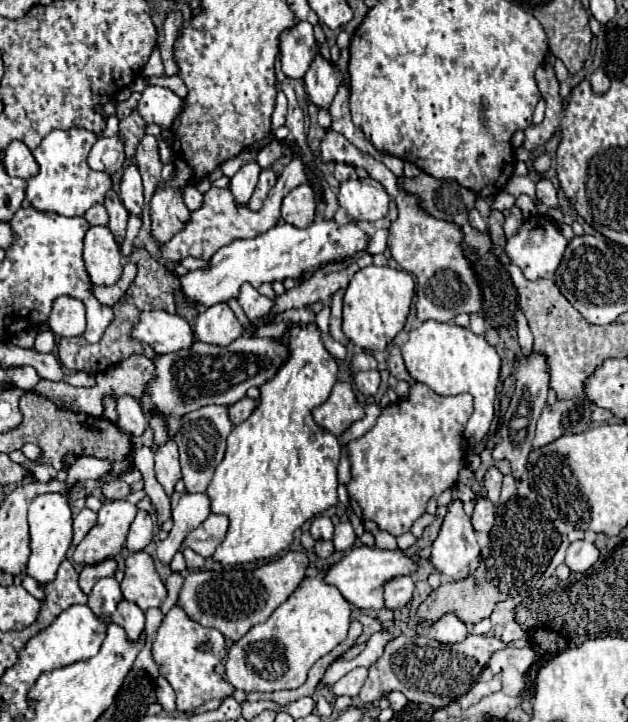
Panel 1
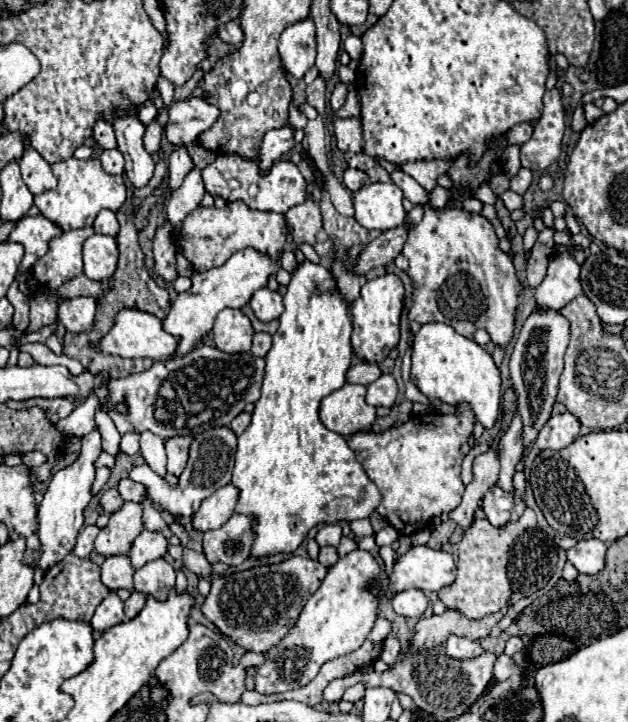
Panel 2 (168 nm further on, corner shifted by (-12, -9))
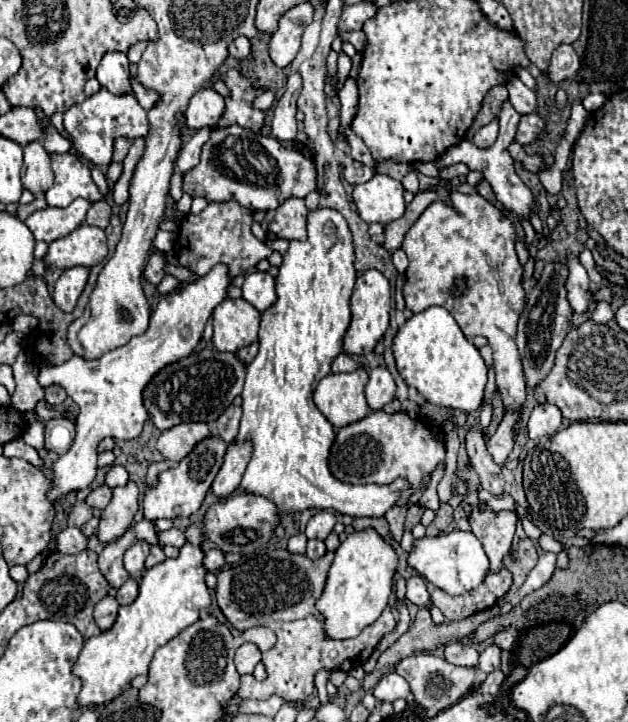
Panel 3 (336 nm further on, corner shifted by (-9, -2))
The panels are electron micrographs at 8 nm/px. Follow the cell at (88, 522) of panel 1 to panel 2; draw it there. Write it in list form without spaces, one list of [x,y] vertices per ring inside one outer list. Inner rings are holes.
[[[86,525],[86,527],[80,531],[78,541],[76,541],[76,547],[74,547],[72,553],[78,555],[78,557],[88,557],[88,555],[92,553],[92,549],[94,549],[94,539],[96,539],[98,531],[100,531],[98,525]]]

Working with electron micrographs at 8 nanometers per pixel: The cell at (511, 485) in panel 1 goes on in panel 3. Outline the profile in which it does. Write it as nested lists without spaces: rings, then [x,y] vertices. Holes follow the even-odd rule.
[[[465,504],[465,516],[469,520],[471,532],[483,542],[483,548],[491,560],[491,570],[499,572],[503,568],[503,558],[511,548],[517,516],[513,512],[481,514],[479,508],[471,504]]]

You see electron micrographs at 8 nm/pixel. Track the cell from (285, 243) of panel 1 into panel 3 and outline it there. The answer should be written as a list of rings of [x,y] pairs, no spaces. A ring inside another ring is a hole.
[[[217,264],[207,276],[199,278],[195,284],[185,284],[181,292],[169,294],[159,300],[155,312],[151,314],[151,322],[145,334],[135,336],[129,344],[103,354],[99,360],[85,360],[81,356],[73,356],[71,360],[55,366],[55,364],[41,364],[39,372],[35,366],[35,376],[41,386],[61,384],[67,394],[79,406],[79,420],[77,436],[73,446],[65,456],[61,456],[53,464],[53,488],[47,494],[51,500],[63,498],[71,490],[87,488],[95,474],[97,474],[97,444],[103,438],[111,437],[115,440],[130,440],[141,434],[141,428],[149,416],[143,404],[143,390],[147,388],[149,380],[167,364],[183,360],[193,352],[199,344],[205,324],[213,312],[213,308],[225,300],[227,286],[229,286],[227,268]]]

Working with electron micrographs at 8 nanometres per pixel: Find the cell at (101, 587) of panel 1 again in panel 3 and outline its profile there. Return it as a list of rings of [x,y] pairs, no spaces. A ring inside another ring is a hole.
[[[105,596],[105,598],[95,606],[95,622],[97,622],[97,626],[99,626],[103,632],[109,630],[109,628],[115,624],[115,620],[117,620],[117,610],[119,610],[119,604],[117,604],[117,600],[111,598],[111,596]]]

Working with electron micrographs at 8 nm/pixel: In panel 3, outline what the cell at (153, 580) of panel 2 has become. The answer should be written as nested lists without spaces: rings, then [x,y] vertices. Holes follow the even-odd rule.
[[[153,544],[153,546],[151,546],[151,552],[149,552],[147,560],[145,560],[145,568],[153,568],[155,564],[159,564],[159,562],[163,562],[163,560],[165,560],[165,554],[163,554],[161,546],[159,546],[159,544]]]

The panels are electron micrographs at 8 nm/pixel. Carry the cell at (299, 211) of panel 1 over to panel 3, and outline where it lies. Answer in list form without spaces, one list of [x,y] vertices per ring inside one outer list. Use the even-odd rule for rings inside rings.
[[[289,198],[279,208],[265,214],[263,228],[285,240],[305,240],[307,236],[307,206],[301,198]]]

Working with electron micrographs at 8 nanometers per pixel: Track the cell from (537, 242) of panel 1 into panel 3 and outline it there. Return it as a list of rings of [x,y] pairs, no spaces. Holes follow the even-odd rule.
[[[571,256],[567,260],[567,266],[569,266],[569,278],[567,278],[569,302],[577,314],[583,314],[593,302],[593,294],[589,290],[589,276],[587,276],[587,270],[577,260],[577,256]]]

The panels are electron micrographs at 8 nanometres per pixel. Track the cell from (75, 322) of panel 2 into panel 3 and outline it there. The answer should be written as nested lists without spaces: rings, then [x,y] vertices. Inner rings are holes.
[[[73,266],[63,270],[53,288],[53,300],[63,312],[71,312],[87,284],[89,270],[85,266]]]

